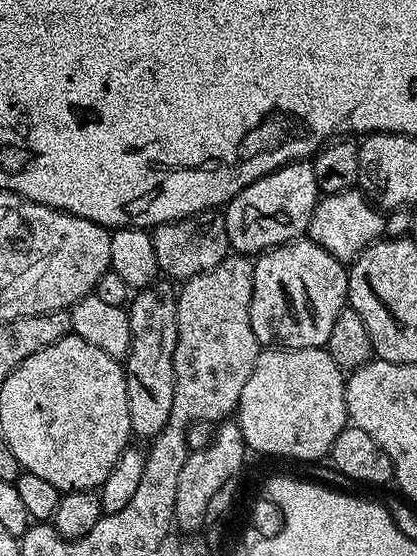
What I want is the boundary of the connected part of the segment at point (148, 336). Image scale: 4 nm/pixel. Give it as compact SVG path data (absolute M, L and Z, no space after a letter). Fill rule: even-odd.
M156 280L130 299L127 315L131 347L125 359L129 424L136 439L150 440L160 434L173 408L173 352L177 348L177 290L170 281Z

